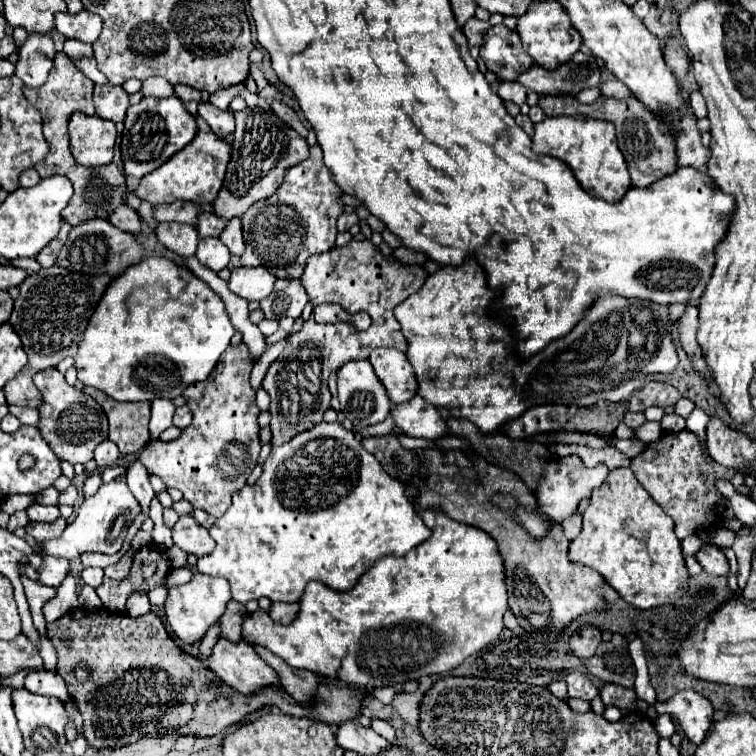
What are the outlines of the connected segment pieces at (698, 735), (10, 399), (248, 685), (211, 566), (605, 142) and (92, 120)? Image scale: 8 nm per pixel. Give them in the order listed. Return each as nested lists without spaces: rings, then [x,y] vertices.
[[[693,690],[677,692],[669,702],[656,701],[654,707],[657,714],[675,714],[693,744],[701,744],[713,728],[711,702]]]
[[[55,264],[51,268],[43,268],[35,274],[29,274],[21,282],[19,296],[15,298],[9,324],[19,334],[23,348],[29,354],[29,362],[23,366],[23,370],[13,380],[7,382],[5,386],[7,404],[39,408],[43,398],[37,386],[33,384],[33,374],[45,368],[57,366],[65,356],[75,356],[77,346],[83,338],[85,326],[111,280],[113,278],[109,274],[89,276],[83,272],[71,272]]]
[[[217,640],[209,658],[209,668],[237,692],[251,696],[269,686],[281,686],[279,676],[271,670],[257,652],[243,642]]]
[[[321,422],[313,430],[273,448],[255,486],[245,486],[233,496],[233,504],[223,518],[217,518],[209,534],[217,546],[211,554],[199,558],[197,570],[207,576],[227,578],[233,600],[241,604],[261,596],[273,602],[299,602],[309,580],[347,592],[383,554],[403,556],[431,536],[411,504],[383,504],[383,468],[375,456],[363,450],[355,434],[339,422]]]
[[[573,116],[545,118],[543,122],[535,124],[533,152],[563,160],[565,164],[569,164],[569,168],[573,170],[575,178],[579,180],[585,192],[589,192],[591,196],[603,198],[611,204],[619,202],[631,188],[627,164],[623,154],[617,148],[615,126],[611,122],[593,120],[593,118],[573,118]]]
[[[73,112],[69,118],[69,138],[73,158],[83,166],[105,166],[113,160],[115,124],[99,116]]]

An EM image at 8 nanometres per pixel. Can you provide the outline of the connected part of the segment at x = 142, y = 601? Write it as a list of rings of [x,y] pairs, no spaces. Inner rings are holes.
[[[133,592],[129,598],[127,598],[127,604],[125,604],[125,612],[129,616],[143,616],[149,612],[149,598],[145,592]]]

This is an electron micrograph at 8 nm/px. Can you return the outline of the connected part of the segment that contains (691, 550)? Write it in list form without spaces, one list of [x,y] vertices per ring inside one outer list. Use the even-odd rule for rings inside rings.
[[[691,534],[691,536],[687,536],[687,538],[685,538],[681,544],[683,544],[683,554],[693,556],[693,554],[695,554],[695,552],[701,548],[701,544],[703,544],[703,542],[701,542],[701,540],[699,540],[695,534]]]

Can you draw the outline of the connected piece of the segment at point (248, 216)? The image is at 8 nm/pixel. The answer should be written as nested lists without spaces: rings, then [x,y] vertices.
[[[313,146],[313,148],[311,148],[311,156],[309,156],[303,164],[297,164],[295,168],[289,168],[289,170],[287,170],[287,176],[285,176],[285,180],[283,180],[281,188],[275,192],[275,196],[255,202],[255,204],[253,204],[253,206],[243,214],[241,224],[243,224],[243,238],[245,238],[245,246],[247,246],[247,250],[245,250],[245,254],[241,256],[241,266],[265,266],[265,268],[269,268],[269,270],[271,270],[271,274],[273,274],[273,276],[277,276],[277,278],[301,278],[303,268],[305,268],[305,262],[307,262],[307,258],[309,258],[309,256],[313,256],[313,254],[321,254],[321,252],[327,252],[327,250],[331,250],[331,248],[335,246],[335,236],[337,236],[337,218],[339,218],[339,214],[343,214],[343,206],[345,206],[345,204],[341,202],[341,196],[343,196],[343,190],[341,190],[341,188],[337,188],[337,184],[335,184],[335,182],[333,182],[333,178],[329,176],[327,166],[323,164],[323,152],[321,152],[321,148],[319,148],[319,146]]]

